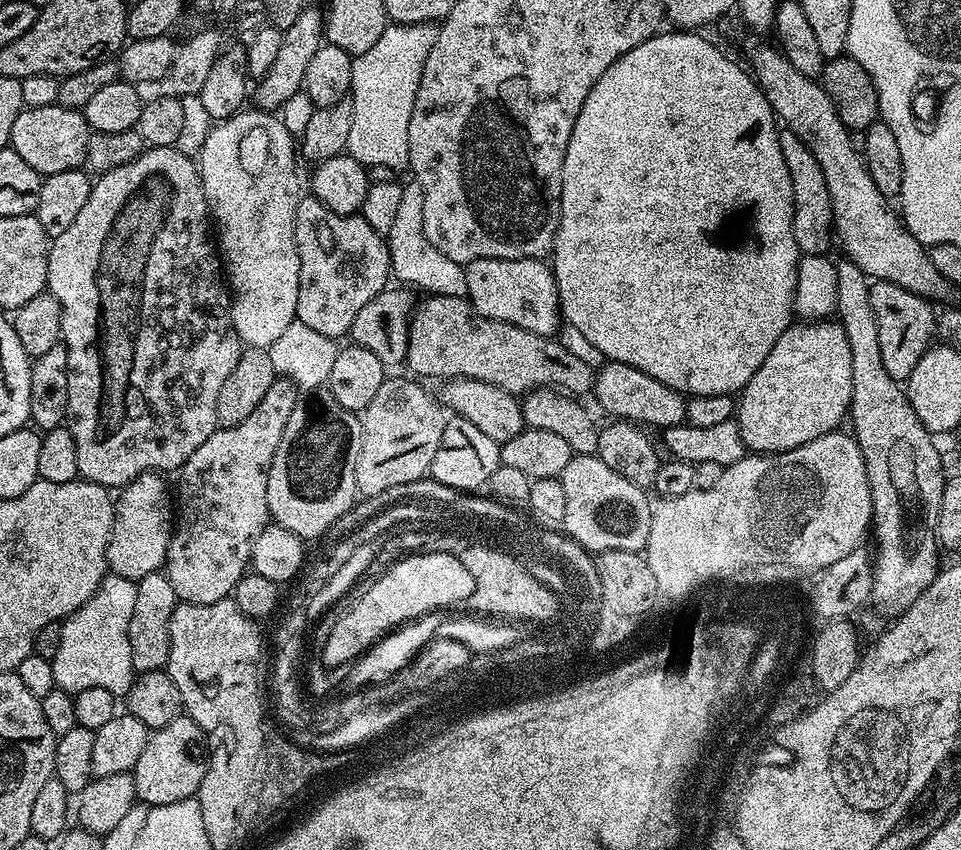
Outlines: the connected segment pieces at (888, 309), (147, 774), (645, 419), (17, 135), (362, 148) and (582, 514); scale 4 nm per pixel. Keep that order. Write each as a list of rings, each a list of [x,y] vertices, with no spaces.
[[[877,280],[871,285],[870,306],[874,309],[874,322],[878,322],[882,366],[886,366],[886,374],[890,374],[890,378],[907,382],[914,366],[918,366],[918,358],[922,358],[922,354],[933,347],[938,332],[937,313],[932,313],[933,305],[918,294],[902,290],[902,286],[894,286],[894,282],[885,280]]]
[[[181,714],[149,735],[146,746],[131,774],[136,783],[136,799],[141,804],[166,806],[170,802],[191,800],[200,791],[206,767],[206,735],[187,716]]]
[[[615,362],[605,363],[594,376],[595,396],[597,402],[612,418],[639,422],[649,429],[657,430],[685,423],[684,415],[688,402],[684,393],[658,382],[658,378],[650,378],[650,374],[642,374],[642,370],[634,370],[634,366]]]
[[[51,104],[50,106],[38,106],[29,108],[25,106],[14,118],[14,126],[10,126],[10,138],[8,143],[29,166],[34,166],[34,170],[41,178],[50,174],[62,174],[62,170],[74,170],[84,164],[86,158],[86,146],[90,129],[83,111],[75,108],[63,108],[61,104]]]
[[[393,24],[382,30],[382,38],[370,46],[352,65],[354,118],[350,121],[347,155],[369,170],[375,168],[408,168],[408,131],[414,98],[422,78],[422,66],[438,42],[439,27],[431,24]]]
[[[595,454],[573,455],[572,461],[558,478],[566,489],[566,518],[562,528],[568,538],[576,541],[592,554],[606,550],[630,550],[643,553],[647,549],[652,504],[650,499],[648,500],[649,493],[645,489],[634,486],[634,482],[626,482],[622,474],[614,474],[614,470],[610,470],[610,466],[606,466],[606,462],[602,462]]]

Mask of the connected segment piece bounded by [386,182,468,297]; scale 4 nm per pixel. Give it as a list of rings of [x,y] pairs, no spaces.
[[[409,182],[403,187],[402,202],[399,203],[394,223],[386,235],[392,276],[400,279],[397,281],[409,289],[421,288],[424,294],[463,297],[468,290],[464,277],[465,265],[451,261],[440,250],[430,246],[430,239],[426,238],[426,230],[422,230],[422,186]]]

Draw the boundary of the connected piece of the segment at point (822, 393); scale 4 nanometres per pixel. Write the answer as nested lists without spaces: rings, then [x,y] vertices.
[[[825,318],[815,322],[796,322],[785,330],[782,338],[774,342],[766,362],[754,370],[754,378],[738,393],[736,415],[740,425],[742,442],[745,449],[752,454],[766,452],[785,452],[794,450],[822,434],[837,431],[840,424],[849,415],[852,406],[852,347],[844,325]]]

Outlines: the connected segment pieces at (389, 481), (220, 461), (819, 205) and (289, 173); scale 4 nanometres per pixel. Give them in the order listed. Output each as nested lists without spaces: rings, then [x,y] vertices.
[[[385,378],[378,394],[360,416],[362,422],[362,454],[358,458],[356,490],[361,497],[380,496],[383,492],[400,490],[406,483],[423,481],[429,475],[446,419],[439,399],[432,396],[415,379]]]
[[[277,378],[246,422],[238,422],[238,426],[229,428],[217,427],[216,432],[210,434],[210,438],[206,438],[206,442],[202,442],[202,446],[198,446],[178,469],[180,485],[174,488],[174,531],[166,561],[166,575],[170,586],[174,586],[177,601],[209,604],[229,599],[235,593],[236,583],[249,571],[254,538],[258,538],[270,522],[266,498],[270,466],[297,399],[296,385],[291,380]]]
[[[787,130],[780,133],[780,145],[782,146],[782,158],[786,158],[786,170],[790,170],[790,182],[794,186],[794,238],[796,245],[800,247],[805,256],[822,256],[834,244],[834,225],[832,222],[832,203],[830,202],[830,190],[826,190],[826,177],[822,175],[822,166],[818,166],[818,158],[802,143],[795,134]]]
[[[241,110],[210,129],[198,153],[198,167],[214,225],[214,240],[232,297],[234,330],[240,335],[241,345],[268,350],[297,319],[300,259],[296,249],[296,207],[302,191],[296,173],[297,141],[282,126],[279,115],[268,110],[248,111]]]

